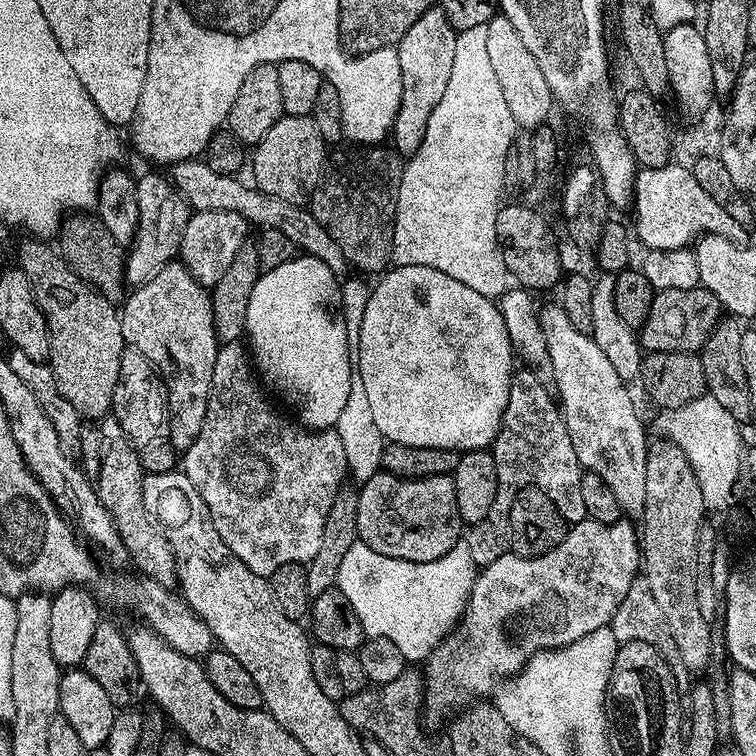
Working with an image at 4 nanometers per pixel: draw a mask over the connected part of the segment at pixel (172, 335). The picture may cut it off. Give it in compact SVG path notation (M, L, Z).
M180 262L167 264L158 274L158 278L139 285L133 292L136 293L132 297L129 295L123 301L124 308L122 304L119 309L124 342L125 345L135 346L156 367L156 371L162 374L168 389L168 402L171 405L168 439L176 447L177 453L183 454L196 441L202 430L202 422L206 418L206 410L210 402L214 362L218 362L222 343L220 337L216 335L212 297L209 289L195 280Z

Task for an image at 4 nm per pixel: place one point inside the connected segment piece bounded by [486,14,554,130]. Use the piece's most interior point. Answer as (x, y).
(530, 99)

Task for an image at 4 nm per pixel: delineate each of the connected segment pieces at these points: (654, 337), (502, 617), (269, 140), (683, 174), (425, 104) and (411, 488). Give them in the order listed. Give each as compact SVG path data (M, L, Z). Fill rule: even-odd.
M699 286L694 289L663 288L653 295L650 314L646 314L646 322L638 329L640 347L645 353L699 353L721 319L720 303L710 290Z
M621 518L615 520L612 524L603 524L594 519L587 519L581 524L571 525L564 533L564 541L558 546L551 548L549 552L543 552L540 556L518 556L515 552L509 550L502 558L498 558L498 562L490 562L483 565L479 569L476 580L472 583L472 591L468 593L468 605L466 605L459 624L453 627L452 631L441 640L435 650L426 658L426 663L422 668L422 676L426 681L426 692L430 697L432 695L432 704L436 708L440 708L448 700L448 687L451 684L460 684L460 688L464 692L469 692L472 696L480 696L476 698L489 697L498 686L498 676L500 678L511 678L525 668L530 657L538 652L543 652L550 648L564 648L570 642L576 642L578 638L582 638L586 634L590 634L599 628L607 628L611 625L614 618L614 610L618 610L618 602L628 600L630 594L628 591L632 588L632 582L637 580L638 573L642 568L642 540L638 535L638 528L635 523L629 522L627 519Z
M283 115L250 152L250 168L255 187L274 198L282 198L291 204L303 205L314 194L324 177L326 142L311 116Z
M669 162L661 168L640 168L636 173L636 183L632 185L632 202L630 212L636 215L634 236L645 244L645 249L678 250L687 248L693 242L707 234L721 236L734 244L749 243L749 229L742 227L694 178L691 167L684 168L677 162Z
M437 6L426 10L426 14L422 14L422 18L418 18L418 22L414 22L414 26L410 26L400 39L396 53L402 62L402 102L398 106L398 118L392 127L390 140L401 157L412 156L418 146L422 146L422 138L426 138L430 114L434 114L434 106L438 106L446 85L450 83L457 31L443 7Z
M381 470L359 485L358 491L356 535L359 543L378 550L378 554L386 554L386 558L434 562L445 556L461 539L462 521L451 476L411 480Z

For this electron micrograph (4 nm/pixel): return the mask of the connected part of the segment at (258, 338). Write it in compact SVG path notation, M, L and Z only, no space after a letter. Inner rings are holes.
M298 254L290 262L282 262L282 266L261 271L250 293L250 306L246 306L244 330L255 371L286 403L300 407L299 423L308 430L335 429L354 389L354 348L348 345L350 331L341 311L341 285L337 273L325 262Z

